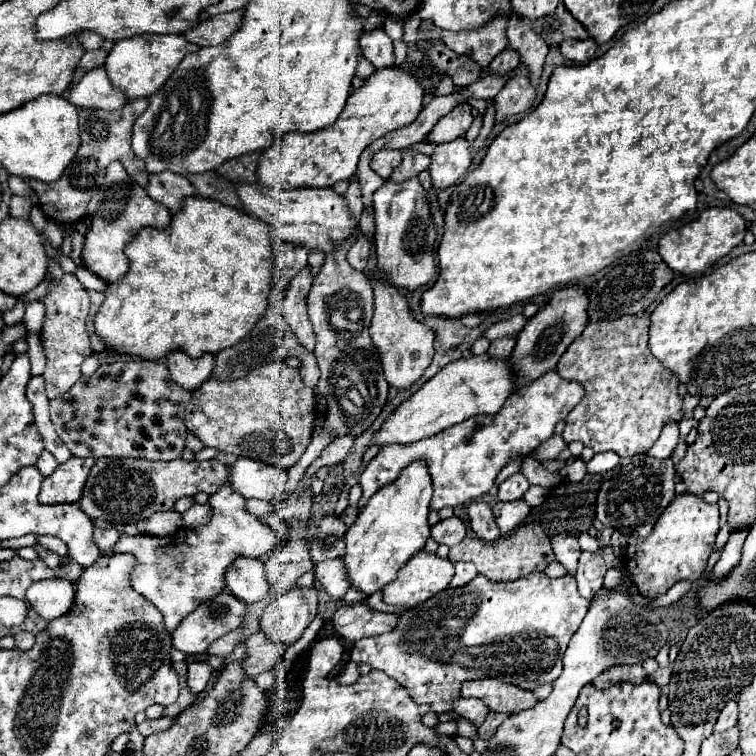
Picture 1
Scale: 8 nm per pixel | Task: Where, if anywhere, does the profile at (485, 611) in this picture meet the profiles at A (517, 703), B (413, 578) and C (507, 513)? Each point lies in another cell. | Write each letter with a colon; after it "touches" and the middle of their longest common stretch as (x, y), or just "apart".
A: touches (497, 679)
B: touches (426, 599)
C: apart

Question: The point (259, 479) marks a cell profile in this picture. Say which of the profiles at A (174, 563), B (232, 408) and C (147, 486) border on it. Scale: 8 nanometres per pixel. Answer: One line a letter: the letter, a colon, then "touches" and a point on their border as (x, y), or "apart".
A: touches (236, 491)
B: touches (264, 462)
C: touches (228, 474)

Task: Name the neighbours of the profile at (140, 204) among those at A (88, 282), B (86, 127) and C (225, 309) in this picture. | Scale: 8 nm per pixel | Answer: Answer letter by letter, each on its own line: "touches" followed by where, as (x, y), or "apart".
A: touches (95, 273)
B: touches (102, 181)
C: touches (132, 239)

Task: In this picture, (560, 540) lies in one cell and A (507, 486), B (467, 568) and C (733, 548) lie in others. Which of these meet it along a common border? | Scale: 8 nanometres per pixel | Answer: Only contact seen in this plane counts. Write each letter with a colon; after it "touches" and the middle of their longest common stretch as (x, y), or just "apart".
A: apart
B: apart
C: apart

